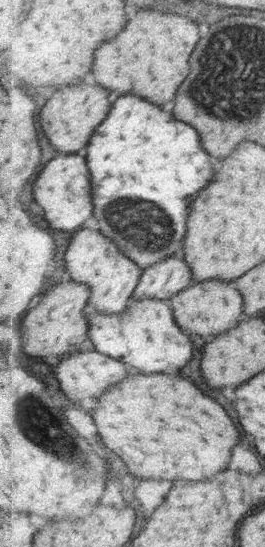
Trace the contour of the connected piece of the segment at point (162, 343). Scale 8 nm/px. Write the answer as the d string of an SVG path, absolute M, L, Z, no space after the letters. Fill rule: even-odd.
M135 299L129 304L126 313L118 315L88 312L91 322L91 347L125 361L141 373L172 373L184 369L194 357L194 343L190 335L182 331L176 319L175 309L169 301L152 299Z

